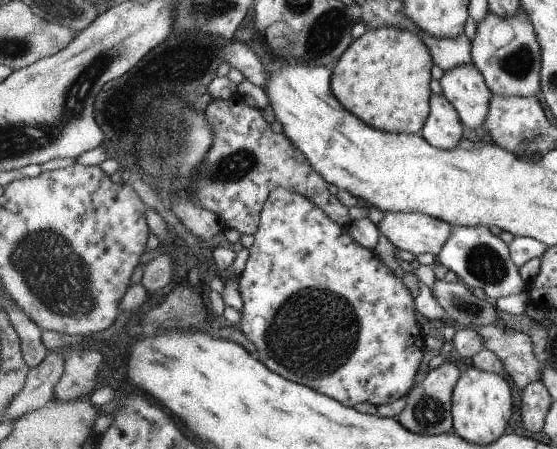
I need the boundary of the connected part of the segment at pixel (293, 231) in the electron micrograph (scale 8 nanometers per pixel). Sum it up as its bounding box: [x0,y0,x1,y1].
[237,189,423,407]

